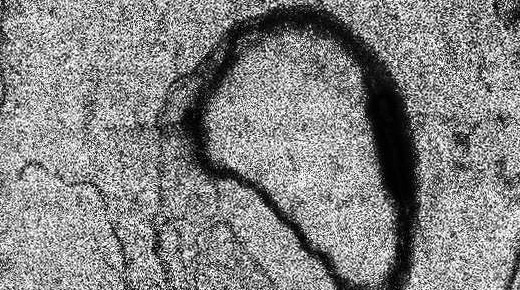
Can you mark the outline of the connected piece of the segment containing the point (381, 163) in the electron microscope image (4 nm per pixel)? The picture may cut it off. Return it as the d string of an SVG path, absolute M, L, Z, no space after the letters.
M289 23L286 27L269 26L273 25L246 30L240 36L242 39L238 43L236 40L235 50L227 66L212 84L208 94L204 96L205 108L201 111L201 139L199 135L199 147L204 158L218 172L236 175L238 179L249 183L266 197L285 195L283 211L288 216L289 223L308 247L316 248L317 243L321 243L319 254L333 272L337 271L337 263L399 263L403 255L401 211L397 208L397 195L393 192L393 183L389 180L388 169L385 168L385 151L381 148L381 135L377 132L377 123L373 120L373 107L369 104L369 79L365 76L364 65L361 64L362 56L344 38L336 39L335 36L328 35L325 31L316 31L313 27L300 27L297 23Z

